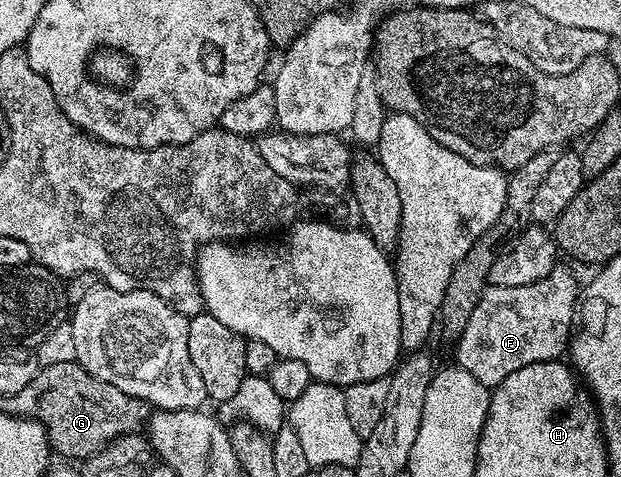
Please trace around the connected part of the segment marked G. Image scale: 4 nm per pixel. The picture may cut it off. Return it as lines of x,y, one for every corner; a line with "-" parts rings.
76,360
43,365
37,378
37,389
38,385
39,413
37,413
37,420
43,425
43,430
47,432
47,439
51,442
52,450
58,456
60,453
63,459
91,457
94,453
101,452
110,441
115,441
118,437
125,436
126,433
135,433
138,429
140,432
151,420
153,407
145,399
125,395
125,391
113,387
113,383
105,383
101,379
89,375
89,371
85,371
85,367
81,367

